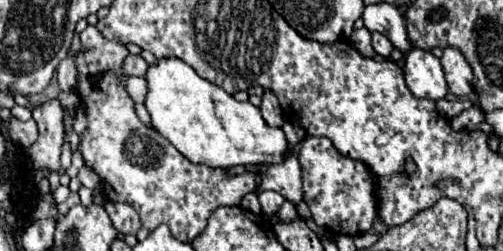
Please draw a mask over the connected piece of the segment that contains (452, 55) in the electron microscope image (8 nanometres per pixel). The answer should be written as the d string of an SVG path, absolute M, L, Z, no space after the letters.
M448 47L444 49L444 55L440 61L444 67L450 93L454 93L456 97L464 97L472 93L472 67L462 55L462 51L456 47Z

